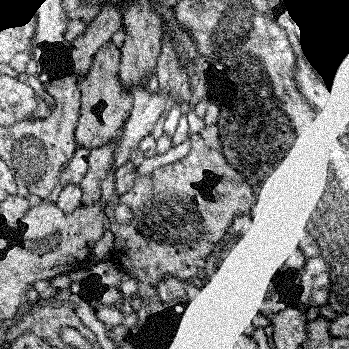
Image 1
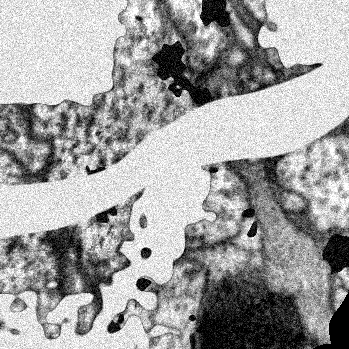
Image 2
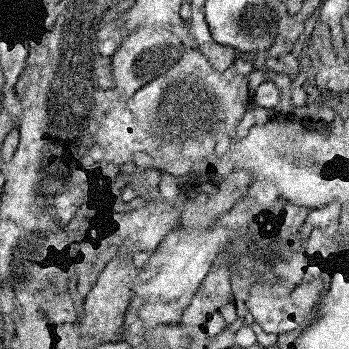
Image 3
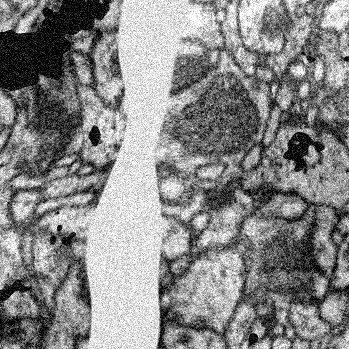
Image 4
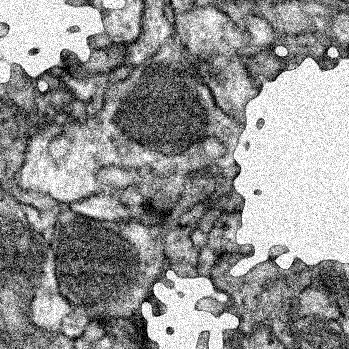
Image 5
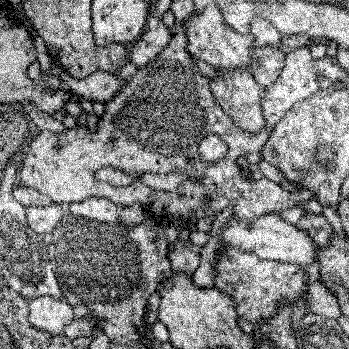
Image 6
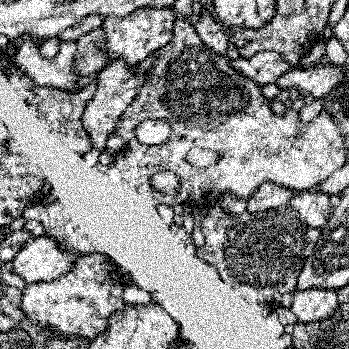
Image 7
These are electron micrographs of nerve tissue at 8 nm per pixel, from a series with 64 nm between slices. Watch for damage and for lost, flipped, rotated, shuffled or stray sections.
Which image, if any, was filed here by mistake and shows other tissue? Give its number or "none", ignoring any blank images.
2

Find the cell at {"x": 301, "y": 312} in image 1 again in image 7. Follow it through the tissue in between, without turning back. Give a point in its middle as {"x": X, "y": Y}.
{"x": 136, "y": 36}

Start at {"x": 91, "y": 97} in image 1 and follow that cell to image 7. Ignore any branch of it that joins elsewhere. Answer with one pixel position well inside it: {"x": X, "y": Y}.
{"x": 140, "y": 335}

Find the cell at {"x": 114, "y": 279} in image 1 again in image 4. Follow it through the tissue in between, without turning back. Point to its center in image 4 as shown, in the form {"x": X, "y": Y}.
{"x": 285, "y": 98}

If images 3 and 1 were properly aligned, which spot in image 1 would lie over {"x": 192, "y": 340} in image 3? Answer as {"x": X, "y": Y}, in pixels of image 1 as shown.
{"x": 62, "y": 32}

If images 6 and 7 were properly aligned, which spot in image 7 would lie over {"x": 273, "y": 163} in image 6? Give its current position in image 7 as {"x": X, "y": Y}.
{"x": 87, "y": 152}

